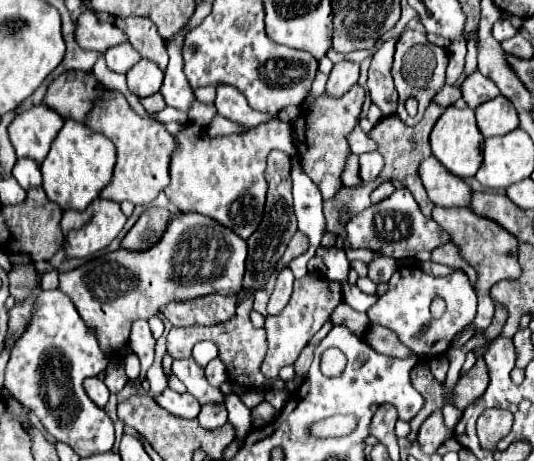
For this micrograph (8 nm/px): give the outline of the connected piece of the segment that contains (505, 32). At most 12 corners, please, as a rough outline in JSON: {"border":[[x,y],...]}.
{"border":[[505,19],[493,25],[493,37],[499,43],[511,39],[517,29]]}

